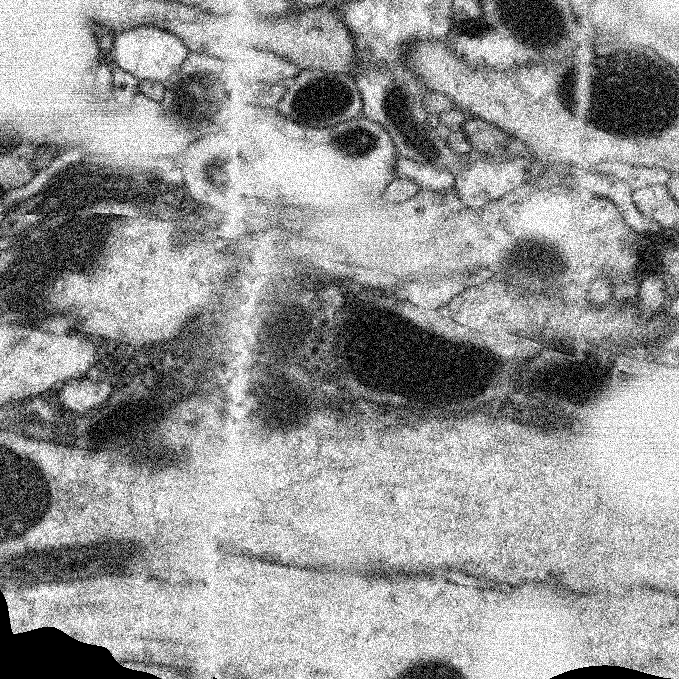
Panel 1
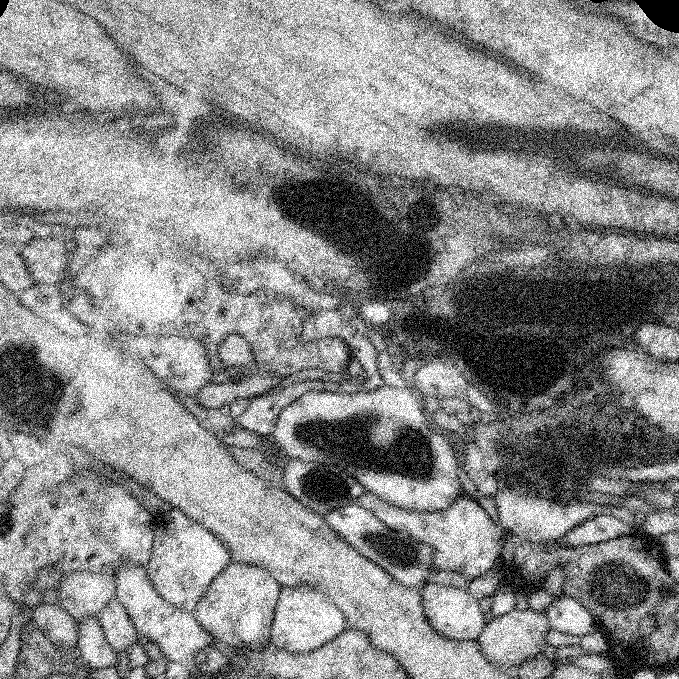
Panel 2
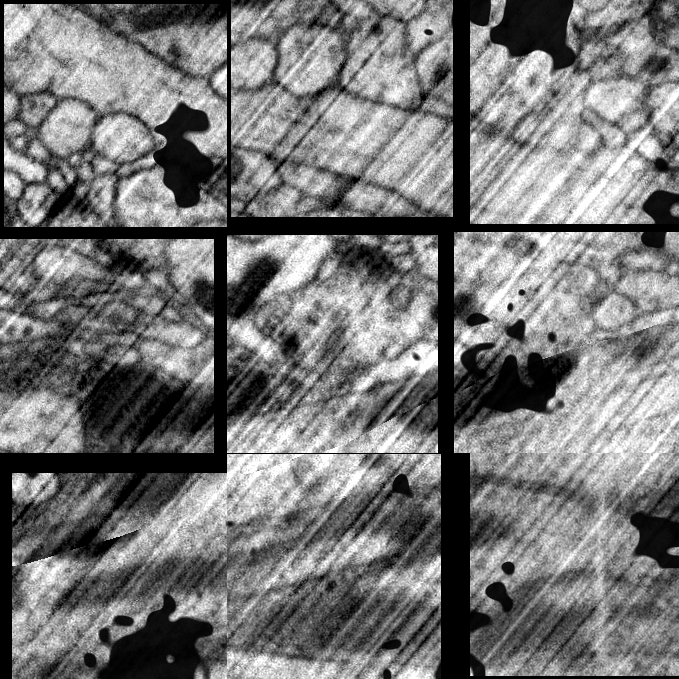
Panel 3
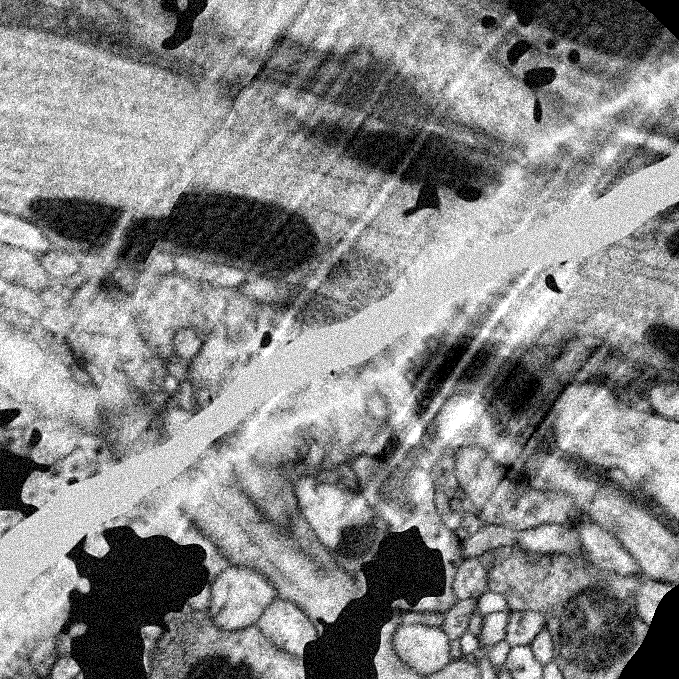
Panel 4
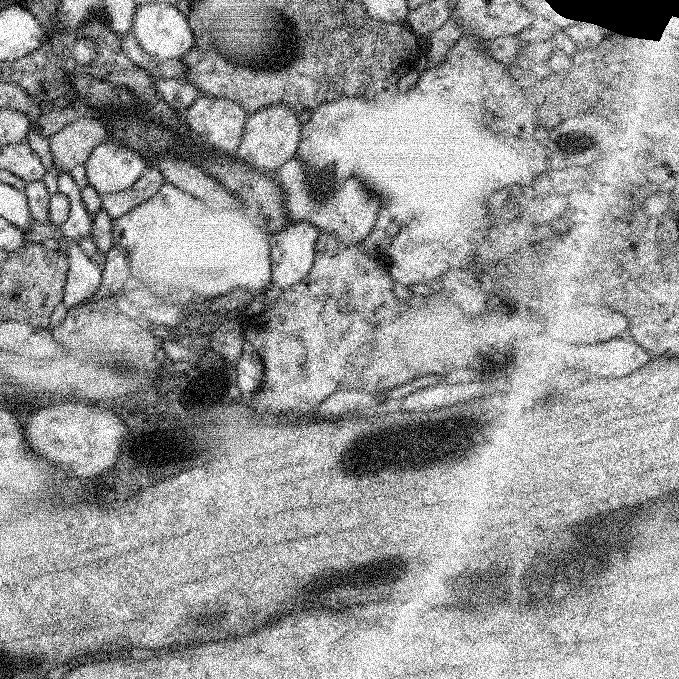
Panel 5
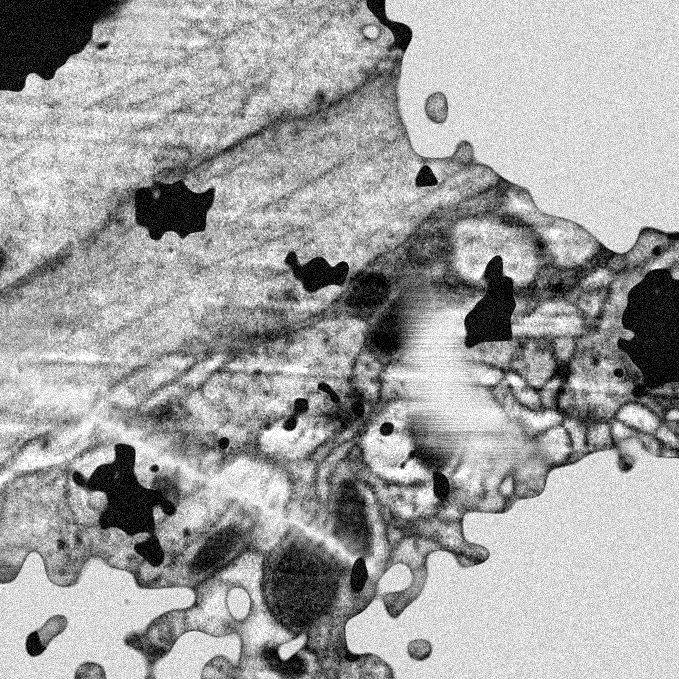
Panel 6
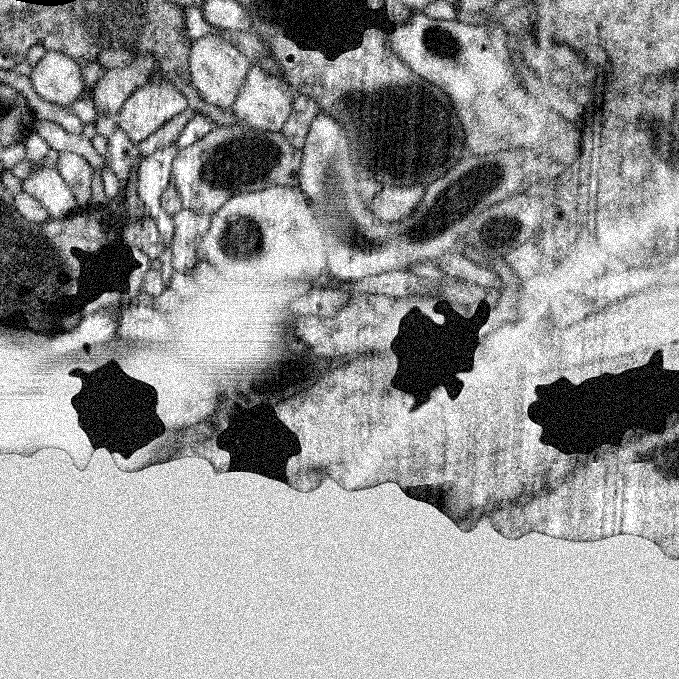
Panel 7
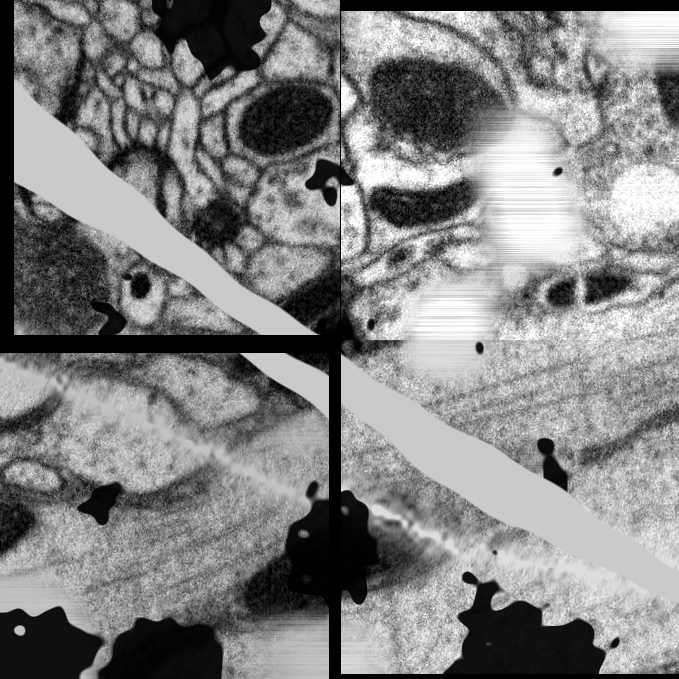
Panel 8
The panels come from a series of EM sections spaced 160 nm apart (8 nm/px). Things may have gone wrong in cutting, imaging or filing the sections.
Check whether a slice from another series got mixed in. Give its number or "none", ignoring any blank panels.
none

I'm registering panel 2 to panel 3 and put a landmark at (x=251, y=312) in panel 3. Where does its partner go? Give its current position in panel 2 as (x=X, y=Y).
(x=375, y=398)

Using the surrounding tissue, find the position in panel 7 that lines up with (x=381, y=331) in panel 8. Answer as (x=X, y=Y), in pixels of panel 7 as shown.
(x=351, y=358)

